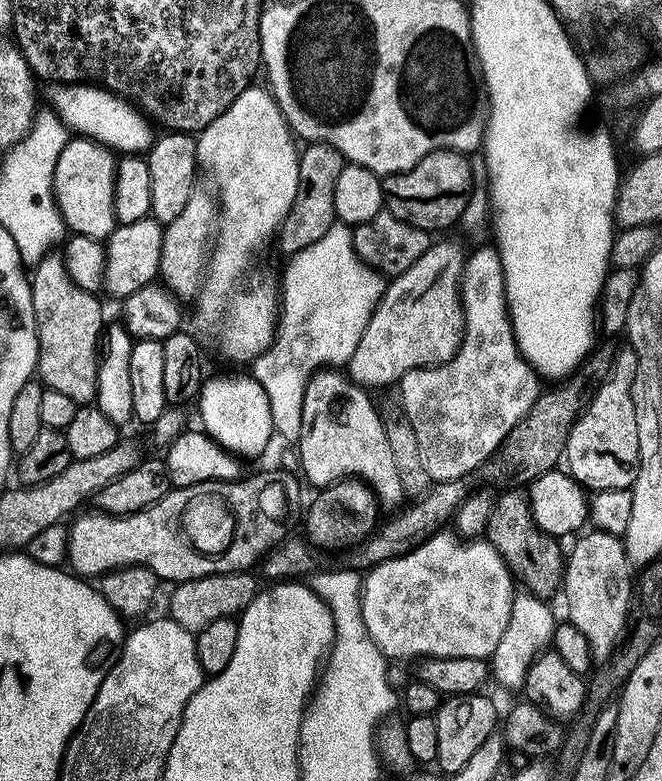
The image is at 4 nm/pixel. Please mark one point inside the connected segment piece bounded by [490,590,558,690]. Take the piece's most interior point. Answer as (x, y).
(532, 623)

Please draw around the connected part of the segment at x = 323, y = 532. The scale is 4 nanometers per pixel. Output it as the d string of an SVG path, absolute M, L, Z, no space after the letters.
M339 480L330 486L319 489L315 493L316 497L312 500L312 505L308 508L308 513L304 516L304 528L308 531L306 540L313 549L318 548L348 548L351 544L363 545L378 524L376 518L376 508L378 501L372 489L362 480Z

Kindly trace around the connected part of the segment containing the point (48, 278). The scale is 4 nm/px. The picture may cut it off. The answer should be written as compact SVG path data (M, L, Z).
M53 250L42 258L30 272L34 322L38 334L36 372L45 388L58 390L74 398L77 406L91 404L96 398L96 366L98 345L106 327L104 312L97 297L82 290L70 278L67 259Z

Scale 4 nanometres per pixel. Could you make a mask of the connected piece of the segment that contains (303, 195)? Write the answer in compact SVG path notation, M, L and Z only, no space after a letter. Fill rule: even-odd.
M308 142L303 145L300 152L298 194L278 229L278 240L280 236L282 251L288 252L287 254L301 252L306 246L318 242L318 238L322 238L322 234L326 234L326 230L330 230L330 226L337 223L334 210L334 185L338 183L338 174L342 174L345 163L340 152L328 144Z

